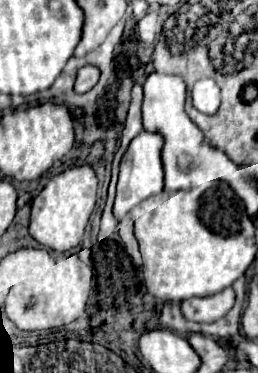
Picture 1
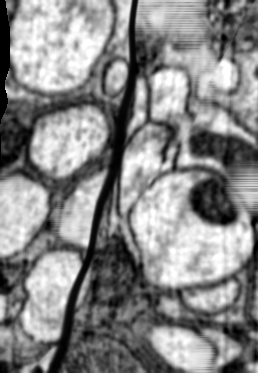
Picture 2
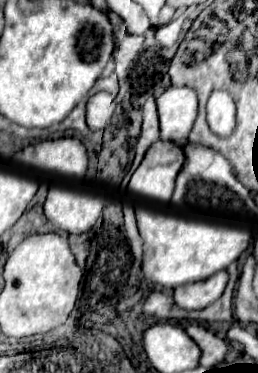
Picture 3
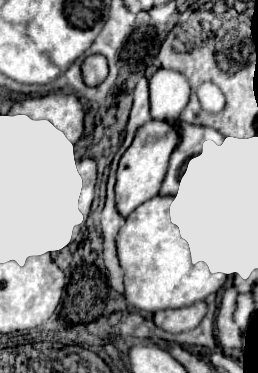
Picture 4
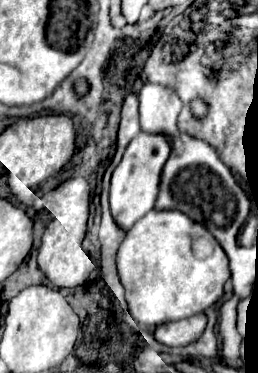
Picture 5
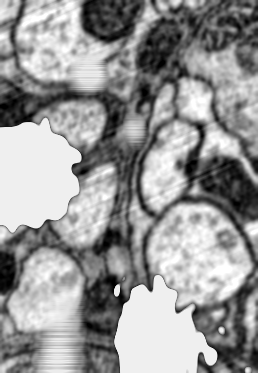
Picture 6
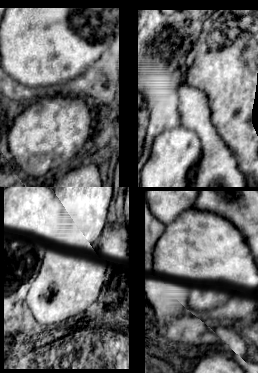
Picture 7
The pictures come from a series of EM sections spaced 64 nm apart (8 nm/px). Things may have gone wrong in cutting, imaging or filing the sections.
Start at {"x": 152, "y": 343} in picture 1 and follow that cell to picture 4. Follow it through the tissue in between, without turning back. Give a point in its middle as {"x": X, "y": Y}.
{"x": 152, "y": 367}

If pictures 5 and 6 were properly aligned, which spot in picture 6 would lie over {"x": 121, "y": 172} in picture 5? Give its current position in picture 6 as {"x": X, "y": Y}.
{"x": 148, "y": 160}

